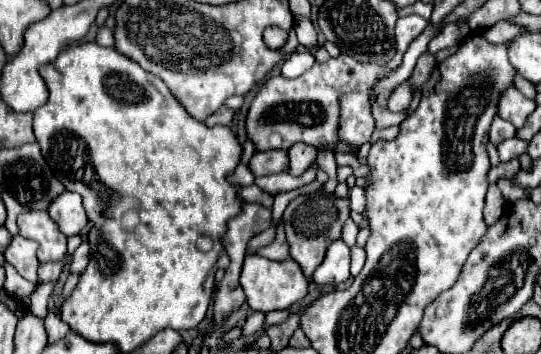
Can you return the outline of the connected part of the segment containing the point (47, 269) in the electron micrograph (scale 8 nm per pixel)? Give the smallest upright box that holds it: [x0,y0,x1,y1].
[38,253,71,283]

